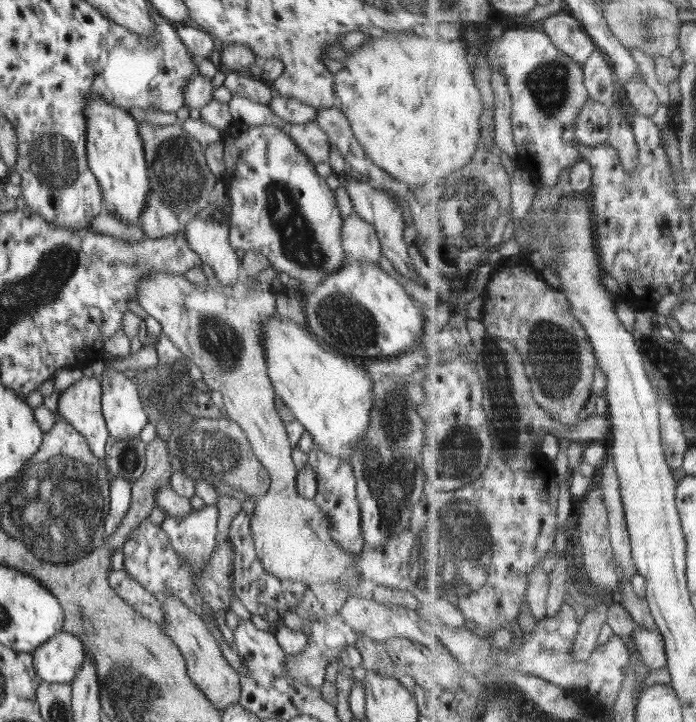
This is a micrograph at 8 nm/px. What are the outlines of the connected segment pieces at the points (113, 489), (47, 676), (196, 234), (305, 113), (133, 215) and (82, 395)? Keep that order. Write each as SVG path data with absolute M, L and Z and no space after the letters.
M120 477L110 481L108 516L105 518L105 534L114 534L131 505L131 483Z
M60 631L33 653L37 675L47 683L70 684L85 659L83 642L73 634Z
M190 218L184 224L185 239L210 265L220 281L219 286L233 286L240 276L241 261L229 244L229 224L216 219Z
M274 92L267 107L275 116L291 125L316 123L318 109L308 106L298 99L283 97Z
M93 92L87 96L83 113L86 116L88 164L100 185L104 209L115 212L125 222L140 222L152 190L138 123L130 112L110 104Z
M83 378L60 394L56 416L66 419L88 441L92 454L106 469L105 446L109 430L101 409L100 379Z

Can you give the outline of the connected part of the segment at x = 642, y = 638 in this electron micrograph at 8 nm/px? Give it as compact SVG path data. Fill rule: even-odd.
M636 624L632 634L637 638L643 659L653 668L659 669L668 666L669 650L666 635L660 630L648 628L648 626Z

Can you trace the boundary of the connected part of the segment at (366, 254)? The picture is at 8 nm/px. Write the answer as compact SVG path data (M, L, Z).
M353 212L344 216L342 230L343 249L353 260L378 263L383 252L378 235L371 224Z

